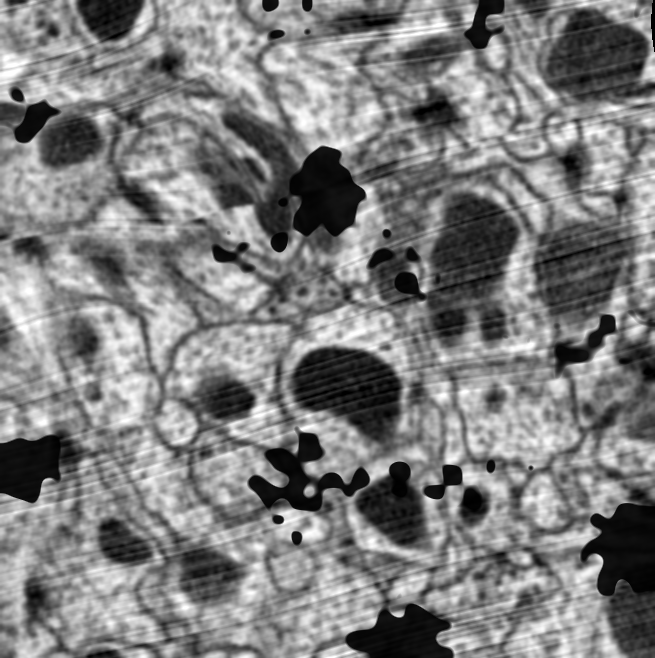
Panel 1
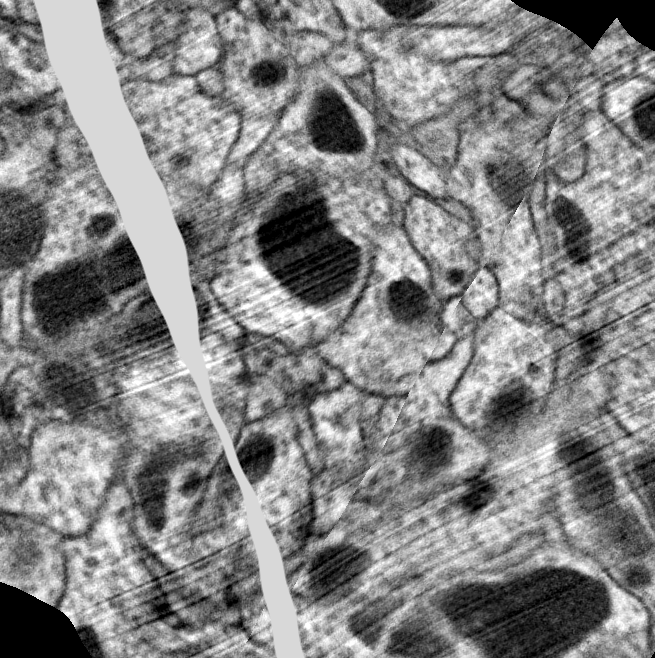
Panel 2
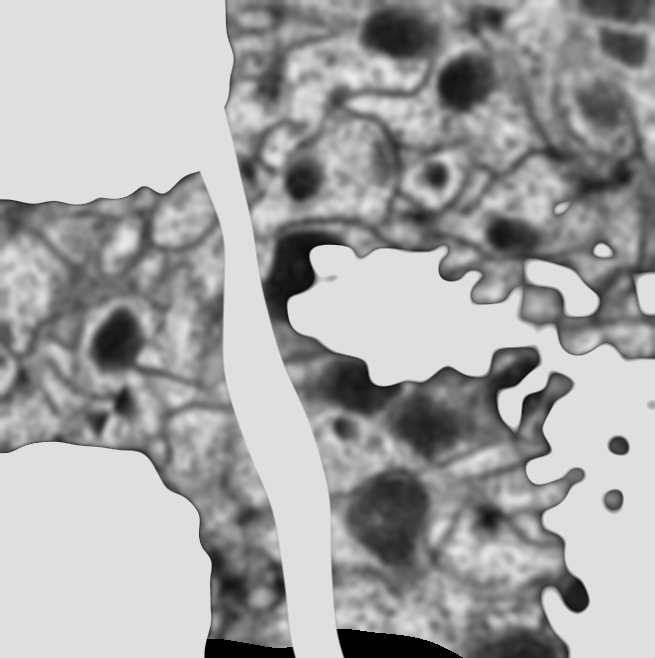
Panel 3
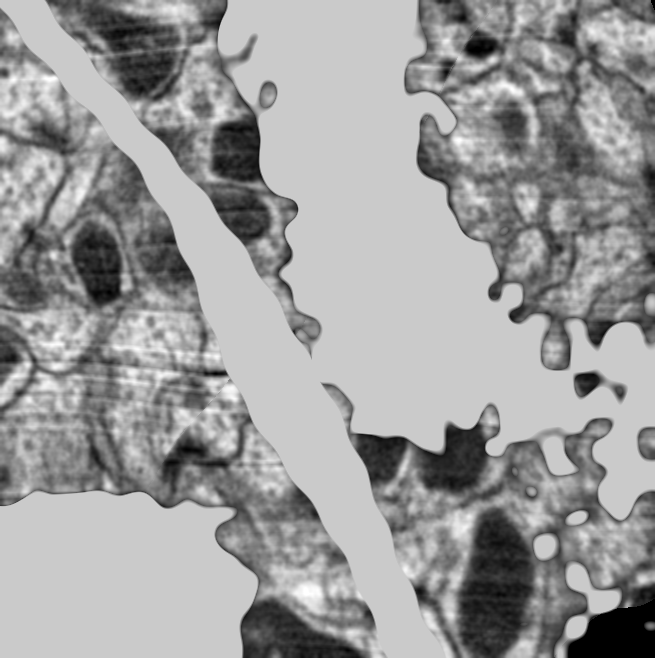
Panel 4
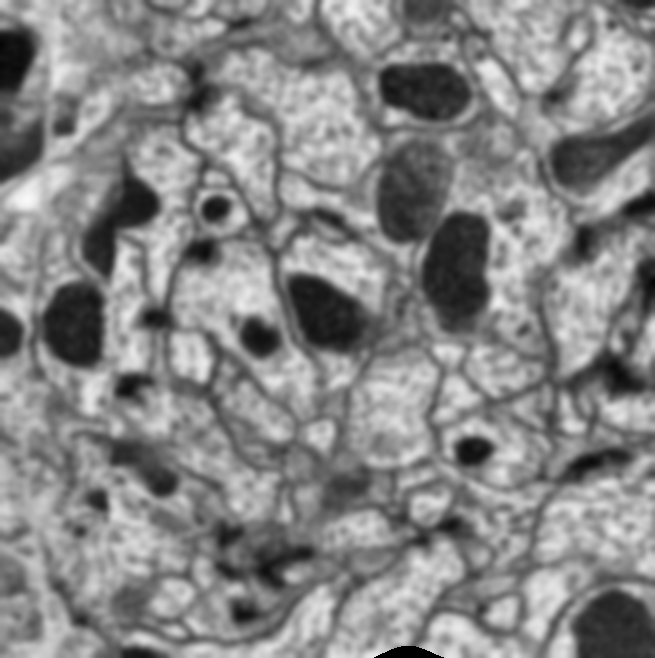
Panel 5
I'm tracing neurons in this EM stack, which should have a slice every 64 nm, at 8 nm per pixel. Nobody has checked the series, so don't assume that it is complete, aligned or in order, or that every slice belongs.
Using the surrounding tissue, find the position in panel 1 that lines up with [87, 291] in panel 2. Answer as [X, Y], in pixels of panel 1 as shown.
[460, 260]

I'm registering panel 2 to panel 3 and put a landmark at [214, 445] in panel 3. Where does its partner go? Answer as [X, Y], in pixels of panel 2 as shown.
[189, 145]

